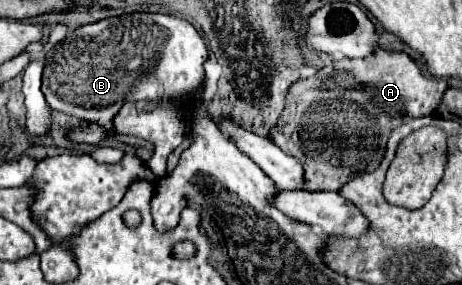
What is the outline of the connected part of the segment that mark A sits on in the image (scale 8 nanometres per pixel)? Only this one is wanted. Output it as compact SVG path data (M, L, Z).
M378 50L366 58L344 58L290 88L290 94L296 94L296 126L286 108L272 140L290 154L296 150L314 192L338 192L356 174L374 172L384 158L390 132L406 120L432 116L446 88L446 80L428 76L406 52Z

